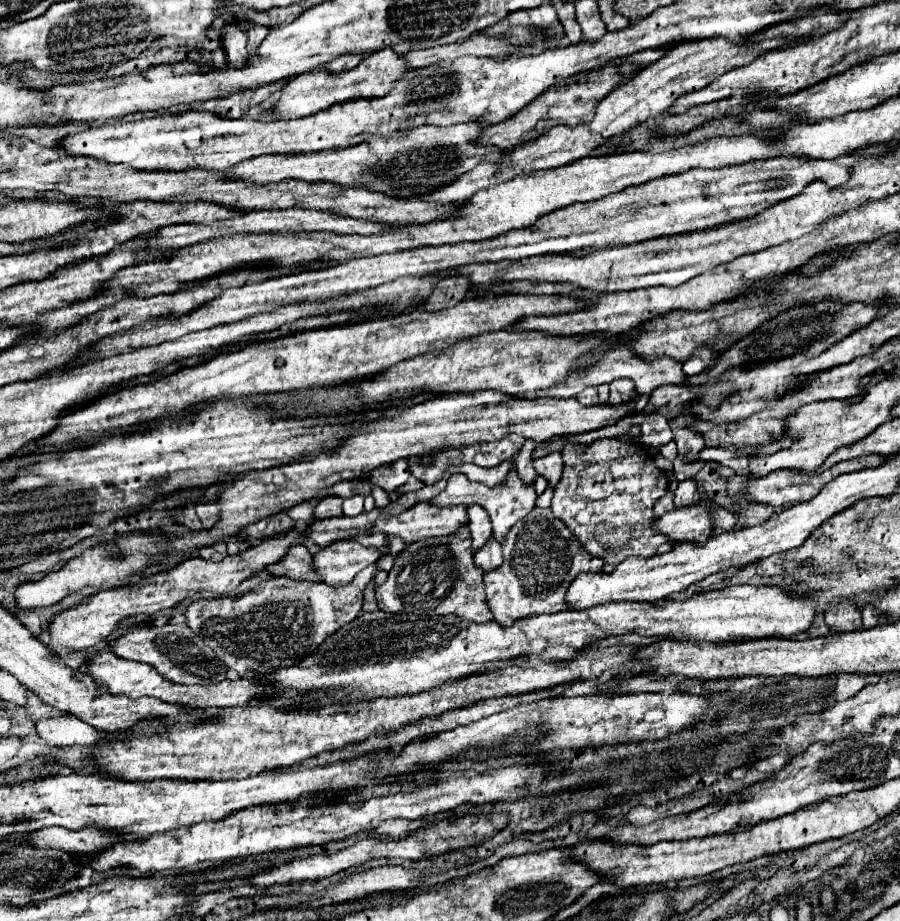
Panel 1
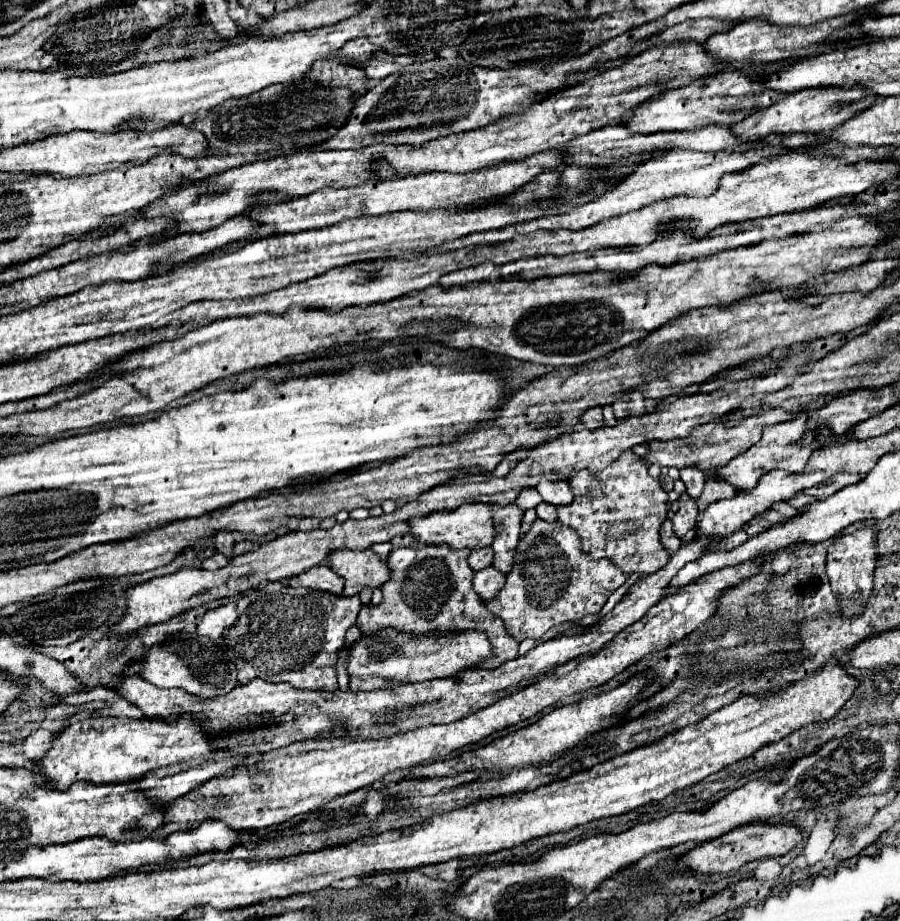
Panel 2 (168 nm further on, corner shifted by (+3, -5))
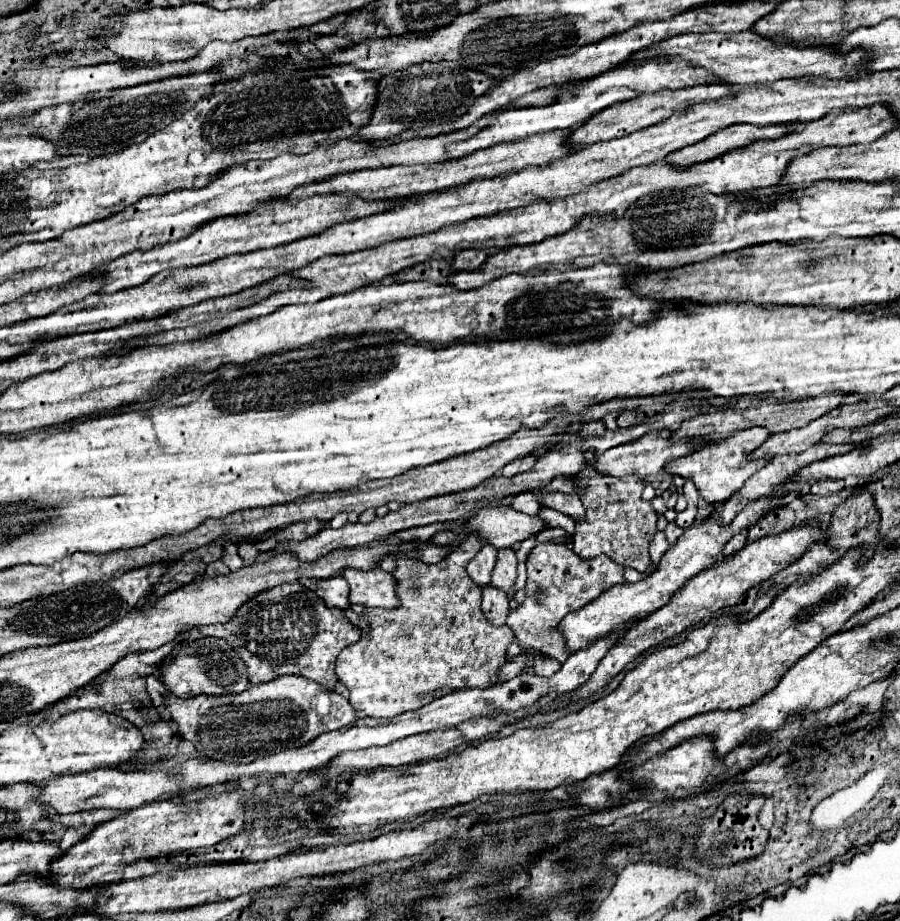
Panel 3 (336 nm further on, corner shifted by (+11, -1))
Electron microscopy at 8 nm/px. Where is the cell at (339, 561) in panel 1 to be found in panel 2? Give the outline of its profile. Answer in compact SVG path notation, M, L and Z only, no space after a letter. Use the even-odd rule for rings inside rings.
M371 549L337 551L327 557L329 567L345 579L343 595L355 595L365 585L381 587L389 579L389 567Z

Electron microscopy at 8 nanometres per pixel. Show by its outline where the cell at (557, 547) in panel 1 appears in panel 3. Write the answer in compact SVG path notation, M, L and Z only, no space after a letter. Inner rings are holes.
M539 543L527 557L527 599L509 613L507 625L513 629L519 645L533 647L539 653L565 663L571 653L565 653L565 637L557 637L557 625L567 613L585 607L613 585L627 583L623 573L625 567L605 555L581 561L571 549L567 549L565 543Z

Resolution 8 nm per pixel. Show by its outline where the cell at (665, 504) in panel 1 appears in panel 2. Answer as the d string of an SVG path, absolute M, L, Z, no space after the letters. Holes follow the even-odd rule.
M665 519L665 521L661 523L661 541L663 541L665 549L671 551L671 553L675 553L675 551L683 545L683 541L673 533L673 523L671 523L671 519Z

